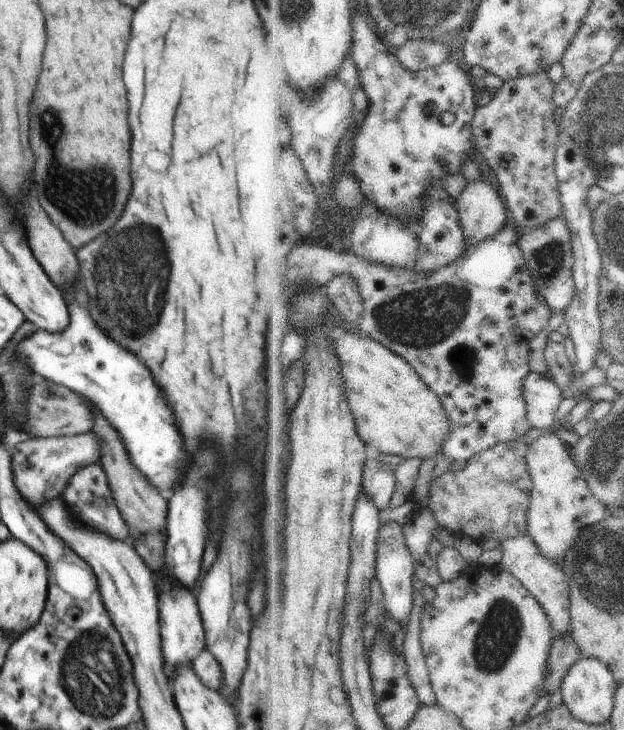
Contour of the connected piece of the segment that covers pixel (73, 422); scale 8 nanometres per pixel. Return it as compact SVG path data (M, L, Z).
M34 374L36 382L32 384L30 398L28 398L28 408L26 408L26 422L24 430L30 436L74 436L88 432L92 428L92 416L90 410L84 406L82 398L74 394L72 390L52 384L52 382L42 382L38 374Z

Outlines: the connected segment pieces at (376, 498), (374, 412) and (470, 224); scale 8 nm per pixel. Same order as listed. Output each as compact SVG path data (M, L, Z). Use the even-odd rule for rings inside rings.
M377 459L369 464L371 465L371 468L367 468L365 472L365 492L380 510L386 510L389 508L390 502L392 502L392 498L394 498L394 494L396 494L396 474L394 473L396 466L382 464Z
M341 329L335 347L343 364L345 378L342 381L359 423L359 433L363 435L364 440L376 446L381 452L397 454L406 459L441 458L445 452L445 445L452 436L453 422L440 395L424 382L412 363L408 362L407 358L397 355L391 347L378 342L375 338L363 336L358 331L349 332Z
M484 180L470 183L458 207L462 216L467 248L478 246L489 238L496 238L508 224L508 208L502 196Z

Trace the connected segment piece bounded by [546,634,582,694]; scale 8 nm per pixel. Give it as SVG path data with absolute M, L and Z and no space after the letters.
M572 634L555 636L555 646L551 652L550 677L547 678L546 694L554 694L562 685L574 665L581 659L582 652Z

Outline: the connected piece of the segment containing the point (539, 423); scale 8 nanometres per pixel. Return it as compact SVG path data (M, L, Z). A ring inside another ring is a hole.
M531 372L526 384L526 398L528 403L529 419L536 428L543 431L552 431L559 424L556 421L556 414L571 392L562 392L550 375Z

